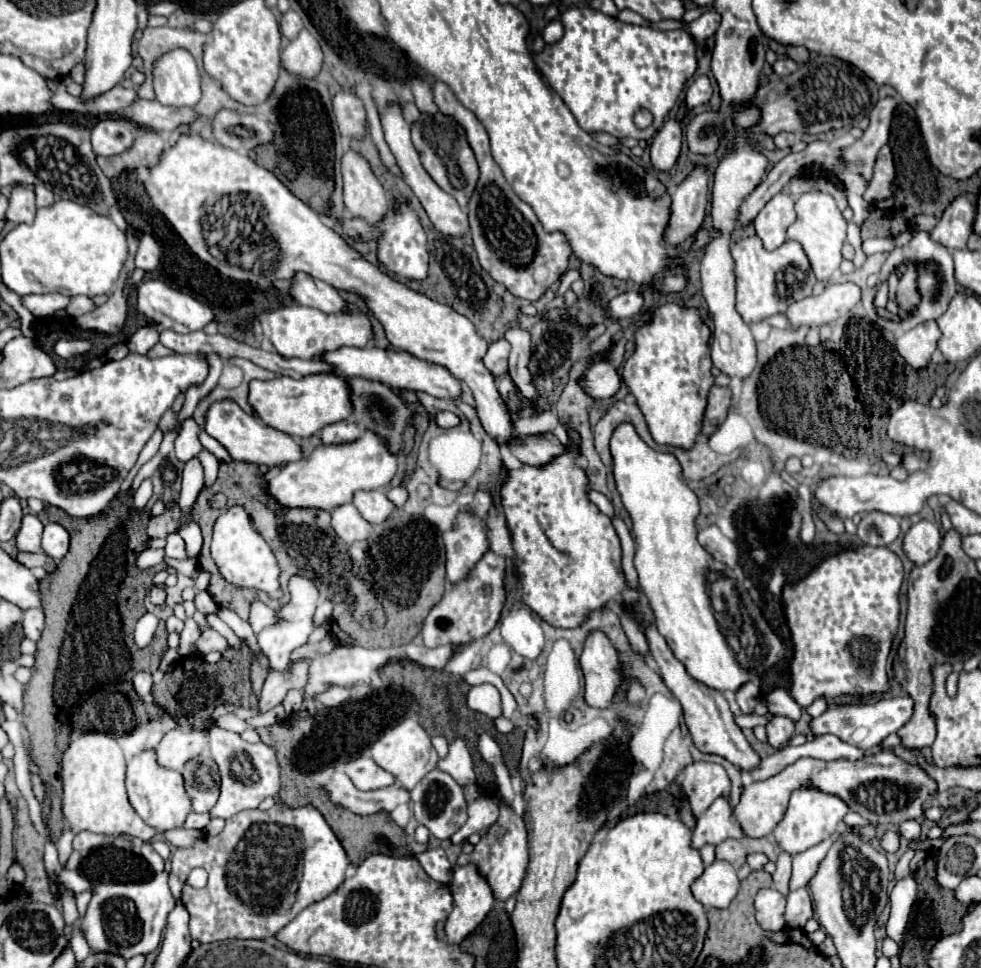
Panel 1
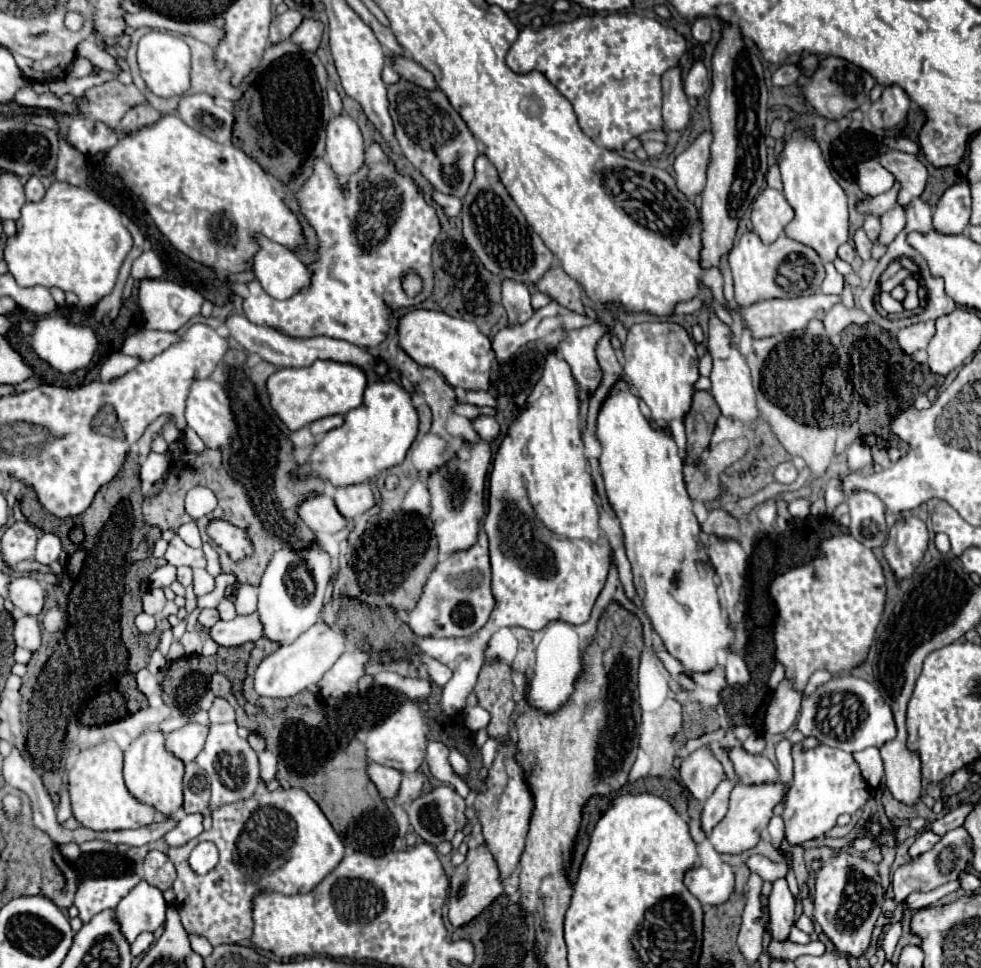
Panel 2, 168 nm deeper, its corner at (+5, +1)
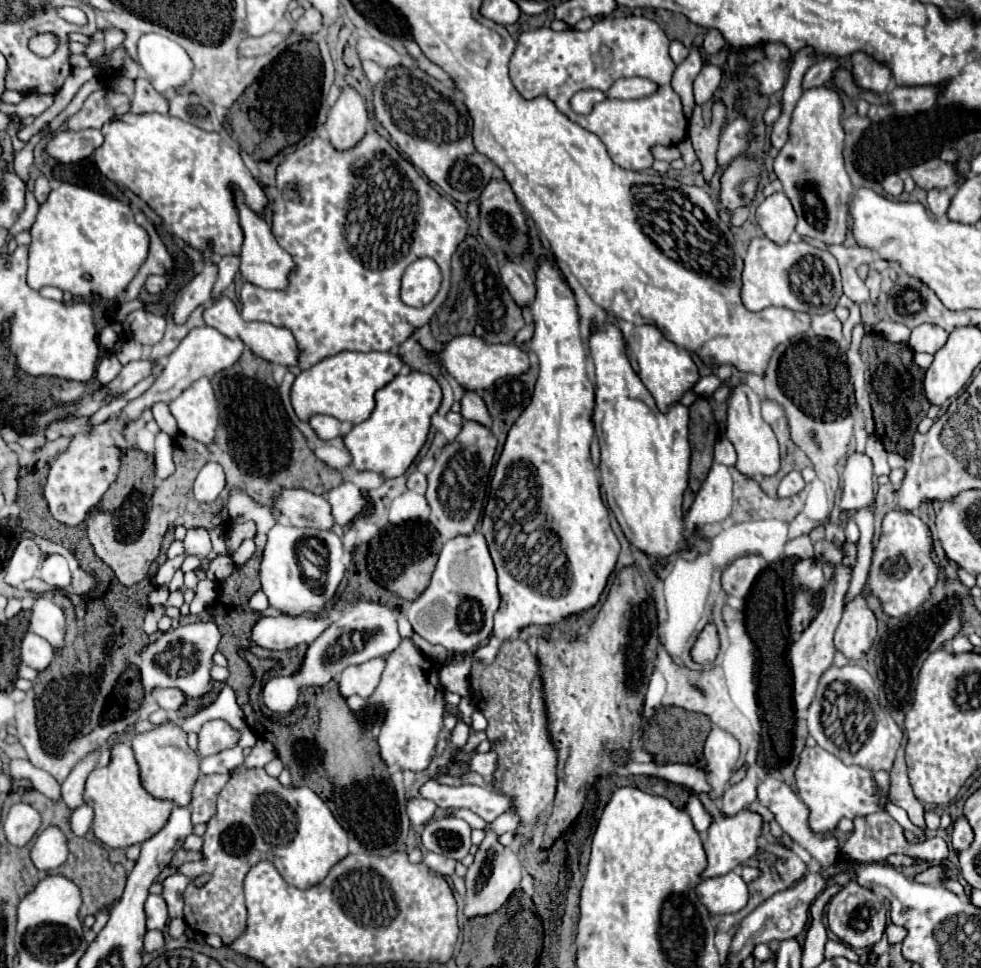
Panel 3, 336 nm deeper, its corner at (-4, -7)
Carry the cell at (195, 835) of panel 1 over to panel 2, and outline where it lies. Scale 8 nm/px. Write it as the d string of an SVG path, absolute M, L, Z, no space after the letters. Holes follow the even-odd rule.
M115 742L99 744L87 748L79 754L73 768L69 770L69 794L73 816L91 830L111 832L111 830L135 830L149 826L155 818L155 808L135 800L123 782L123 752Z

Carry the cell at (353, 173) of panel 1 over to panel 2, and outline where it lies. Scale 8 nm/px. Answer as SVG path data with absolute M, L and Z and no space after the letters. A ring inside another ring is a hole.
M347 112L333 116L327 124L325 158L343 186L347 182L347 174L357 172L363 166L365 142L357 122Z

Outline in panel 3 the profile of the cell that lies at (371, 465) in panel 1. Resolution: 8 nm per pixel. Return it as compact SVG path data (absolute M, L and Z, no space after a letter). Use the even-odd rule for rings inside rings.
M420 372L396 376L380 392L376 392L376 408L370 418L352 426L352 430L344 436L344 444L352 454L350 466L360 472L372 470L384 478L402 476L424 446L430 430L430 418L438 410L440 400L442 390L432 376Z

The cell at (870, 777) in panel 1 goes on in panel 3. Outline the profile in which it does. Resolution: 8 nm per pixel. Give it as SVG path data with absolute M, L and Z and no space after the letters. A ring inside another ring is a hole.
M748 808L740 810L732 818L714 820L712 826L708 828L708 838L704 842L704 850L708 854L708 866L706 866L702 878L722 876L722 874L734 870L736 866L740 866L742 862L746 862L748 858L752 858L758 850L758 836L762 834L762 824L764 824L762 816L758 812L748 810Z

